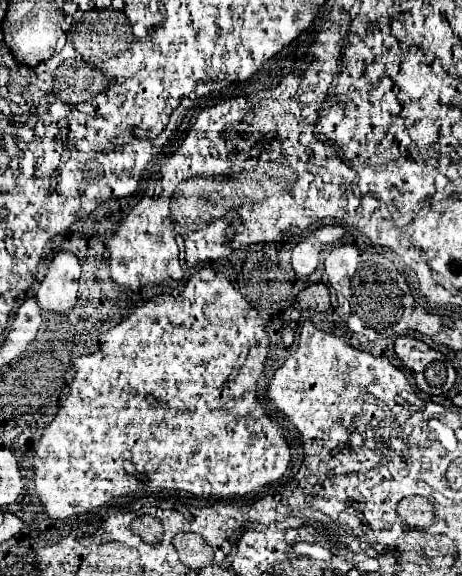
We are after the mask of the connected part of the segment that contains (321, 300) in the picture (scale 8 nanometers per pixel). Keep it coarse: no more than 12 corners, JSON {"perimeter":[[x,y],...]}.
{"perimeter":[[311,282],[299,292],[301,310],[327,310],[329,288]]}

